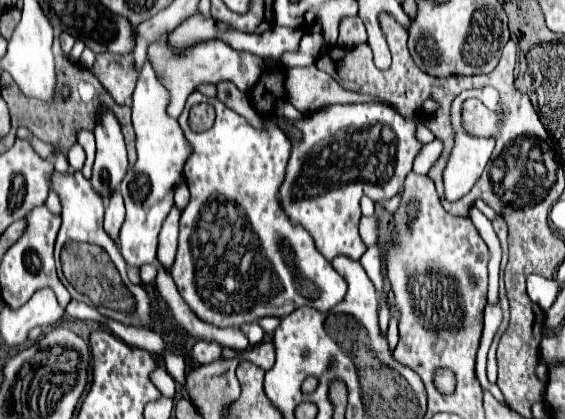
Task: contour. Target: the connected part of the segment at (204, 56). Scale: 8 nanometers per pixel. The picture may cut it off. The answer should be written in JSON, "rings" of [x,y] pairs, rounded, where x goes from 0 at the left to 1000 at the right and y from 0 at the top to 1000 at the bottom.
{"rings":[[[292,95],[271,100],[264,110],[264,143],[271,148],[278,177],[288,186],[288,200],[303,220],[303,248],[299,248],[299,272],[306,282],[317,282],[324,267],[327,239],[335,234],[338,220],[349,215],[352,200],[370,196],[370,200],[388,200],[391,191],[409,191],[427,220],[441,220],[448,200],[455,196],[462,167],[465,167],[465,143],[458,134],[437,129],[437,124],[419,124],[409,110],[395,105],[391,95],[373,95],[373,100],[356,100],[320,129],[310,129]]]}

